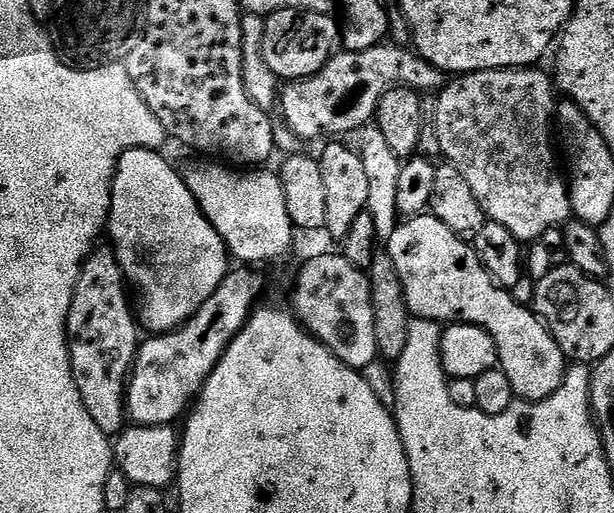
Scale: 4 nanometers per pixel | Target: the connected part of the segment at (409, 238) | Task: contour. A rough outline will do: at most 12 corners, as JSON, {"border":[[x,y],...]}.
{"border":[[425,213],[386,250],[408,310],[494,337],[517,400],[560,388],[566,360],[469,240]]}

